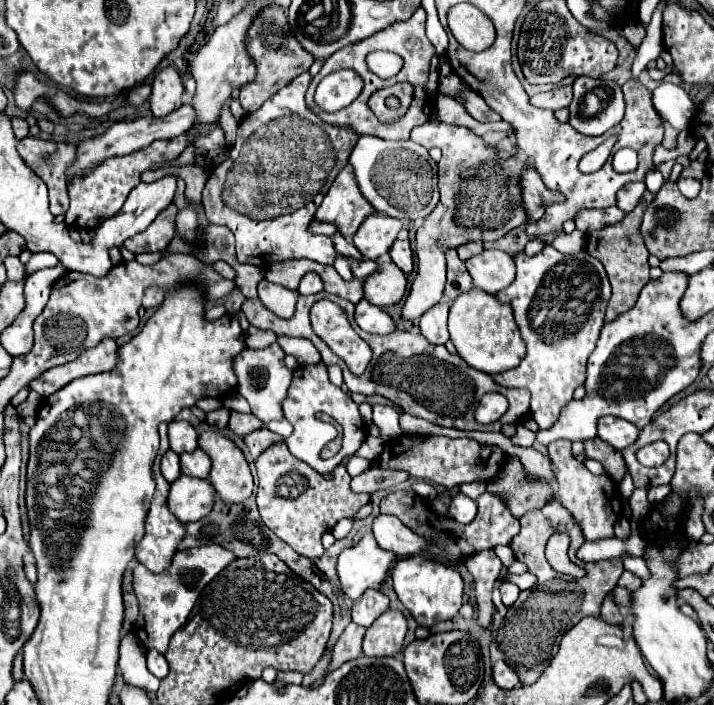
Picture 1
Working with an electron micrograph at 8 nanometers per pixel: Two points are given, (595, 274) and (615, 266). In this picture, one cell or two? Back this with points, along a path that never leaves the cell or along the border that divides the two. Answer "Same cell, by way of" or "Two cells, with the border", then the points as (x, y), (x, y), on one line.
Two cells, with the border (585, 251), (588, 251), (594, 258), (597, 258), (604, 265), (604, 268), (606, 269), (607, 276), (611, 284), (611, 297), (606, 309), (605, 323)

